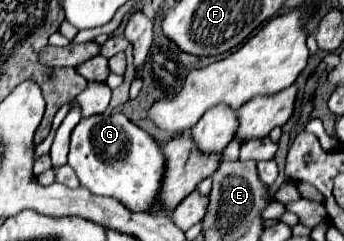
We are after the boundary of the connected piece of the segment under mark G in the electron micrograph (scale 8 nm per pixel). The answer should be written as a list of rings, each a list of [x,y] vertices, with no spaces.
[[[94,114],[82,118],[70,136],[68,164],[74,168],[80,186],[92,194],[116,198],[134,212],[148,210],[156,200],[164,172],[164,156],[156,142],[124,114]]]

